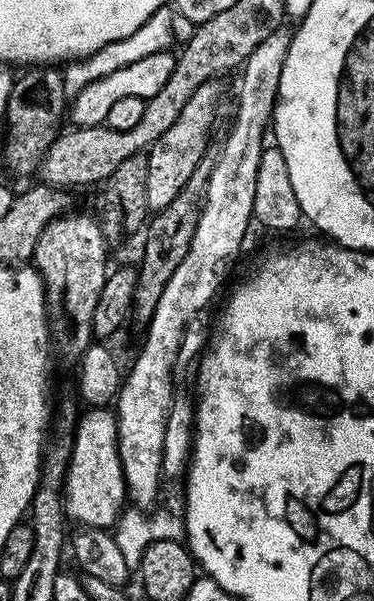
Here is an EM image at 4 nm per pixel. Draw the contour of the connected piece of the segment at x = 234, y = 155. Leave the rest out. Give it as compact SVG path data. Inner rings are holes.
M289 29L273 30L263 42L256 44L240 67L242 79L238 82L234 123L226 134L222 151L214 158L212 176L206 185L206 197L188 256L184 256L184 260L180 260L180 268L172 272L172 280L168 280L160 296L160 304L156 304L156 312L145 327L142 351L135 356L130 375L127 378L125 375L120 382L116 399L119 460L129 501L138 508L150 508L158 498L158 489L164 485L162 457L168 448L166 421L170 418L170 401L174 398L174 361L182 350L186 325L213 300L214 293L221 288L230 270L230 261L237 256L246 238L246 229L252 226L256 168L260 168L264 149L262 137L265 134L267 137L272 126L280 76L284 72L291 37Z

